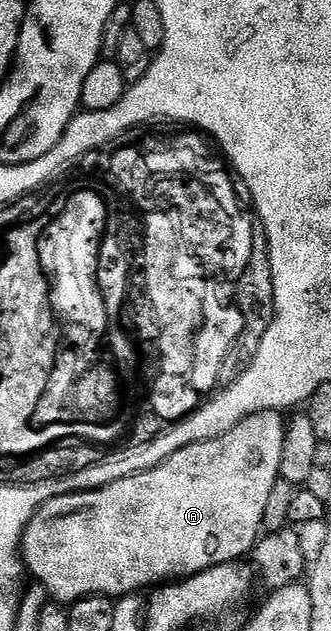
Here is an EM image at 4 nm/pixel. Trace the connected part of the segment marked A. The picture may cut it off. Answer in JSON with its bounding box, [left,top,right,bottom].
[22,412,287,606]

